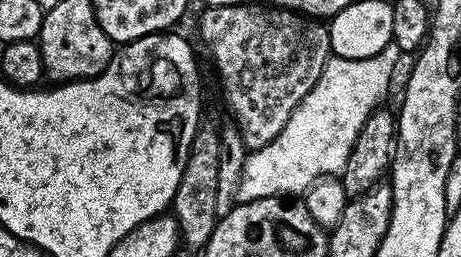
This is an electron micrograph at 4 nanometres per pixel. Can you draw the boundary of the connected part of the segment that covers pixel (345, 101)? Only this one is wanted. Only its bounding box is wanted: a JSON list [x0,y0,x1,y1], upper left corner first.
[237,41,403,202]

